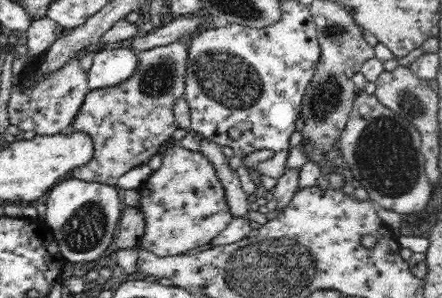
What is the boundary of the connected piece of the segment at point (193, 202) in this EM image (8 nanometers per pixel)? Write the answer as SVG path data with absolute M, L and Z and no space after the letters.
M178 143L169 147L161 156L161 167L152 171L139 188L139 208L144 217L144 232L139 246L159 257L169 257L209 244L233 221L233 217L226 202L224 187L208 157L200 151L189 151Z

